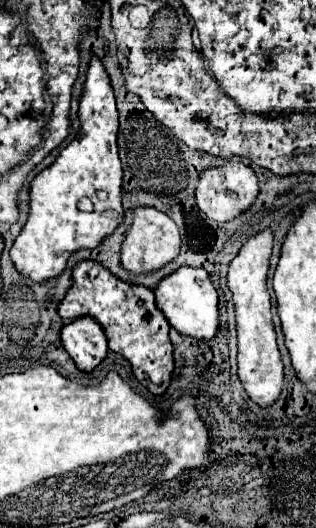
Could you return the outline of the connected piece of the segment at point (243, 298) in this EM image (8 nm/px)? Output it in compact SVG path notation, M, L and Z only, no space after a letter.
M269 230L253 236L243 244L237 258L229 266L227 284L233 292L235 314L237 314L237 338L239 338L239 380L249 394L249 398L267 408L273 404L283 390L283 362L279 356L279 348L275 342L275 330L271 322L271 296L267 290L267 274L269 274L269 260L273 250L273 234Z

